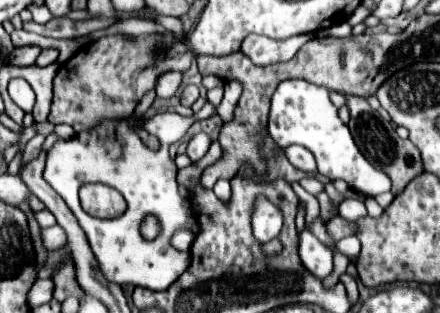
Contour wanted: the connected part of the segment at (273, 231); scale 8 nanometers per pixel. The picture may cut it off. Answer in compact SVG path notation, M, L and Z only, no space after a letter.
M264 197L256 201L256 211L252 217L252 229L258 241L268 243L278 237L282 229L282 213Z

